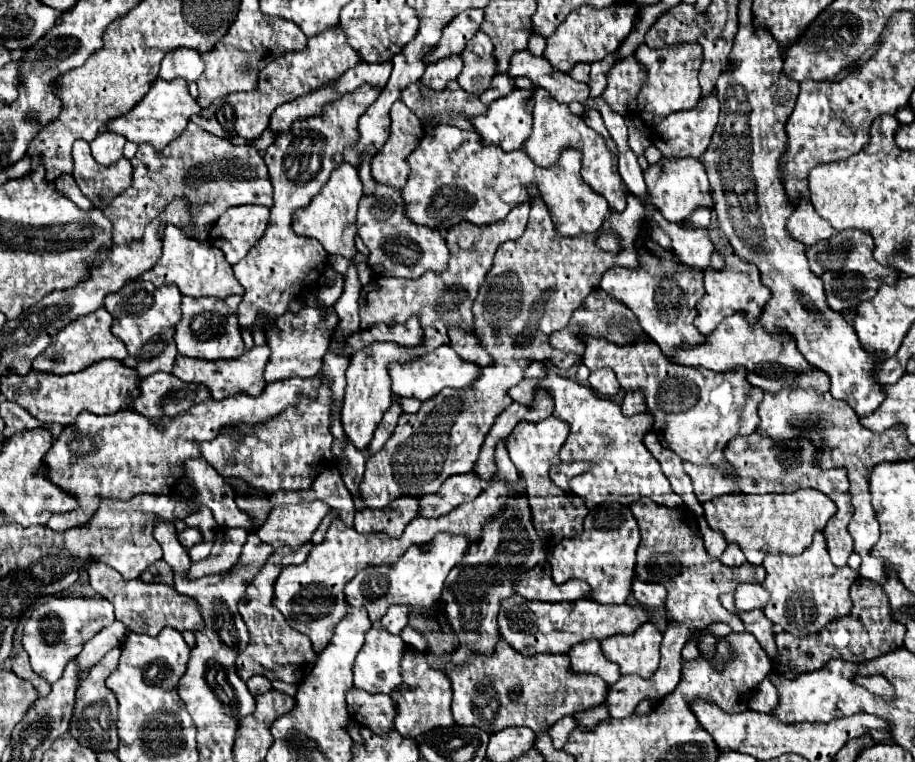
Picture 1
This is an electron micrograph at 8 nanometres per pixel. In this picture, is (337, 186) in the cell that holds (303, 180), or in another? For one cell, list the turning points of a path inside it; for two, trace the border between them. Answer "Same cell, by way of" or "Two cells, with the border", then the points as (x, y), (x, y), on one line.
Two cells, with the border (311, 202), (314, 200), (315, 194), (318, 194), (319, 190), (322, 190), (322, 187), (330, 180), (330, 175), (334, 172), (334, 169), (339, 167)

